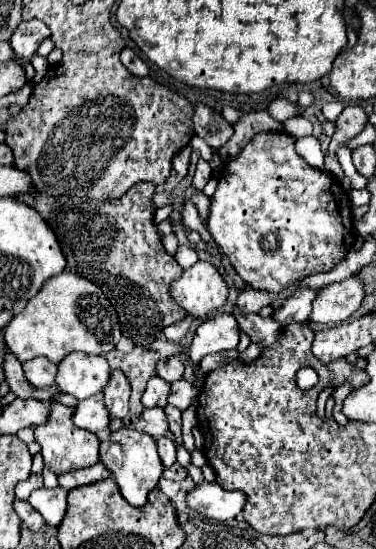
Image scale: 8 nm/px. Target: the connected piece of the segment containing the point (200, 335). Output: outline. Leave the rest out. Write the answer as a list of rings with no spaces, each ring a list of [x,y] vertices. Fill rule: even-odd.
[[[216,313],[208,317],[194,333],[194,343],[188,349],[190,361],[194,364],[194,375],[202,379],[204,376],[199,365],[202,357],[218,351],[228,351],[238,347],[240,327],[232,315]]]

